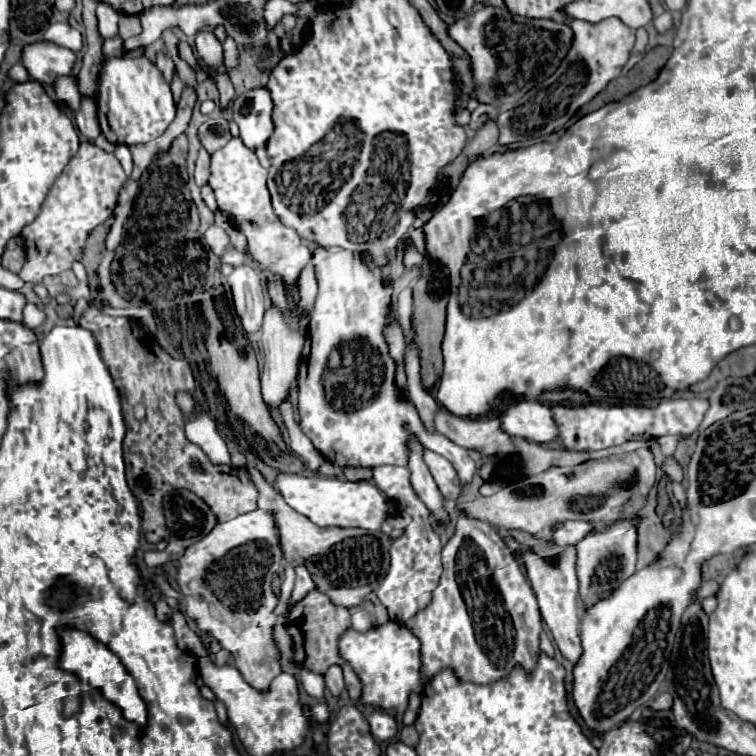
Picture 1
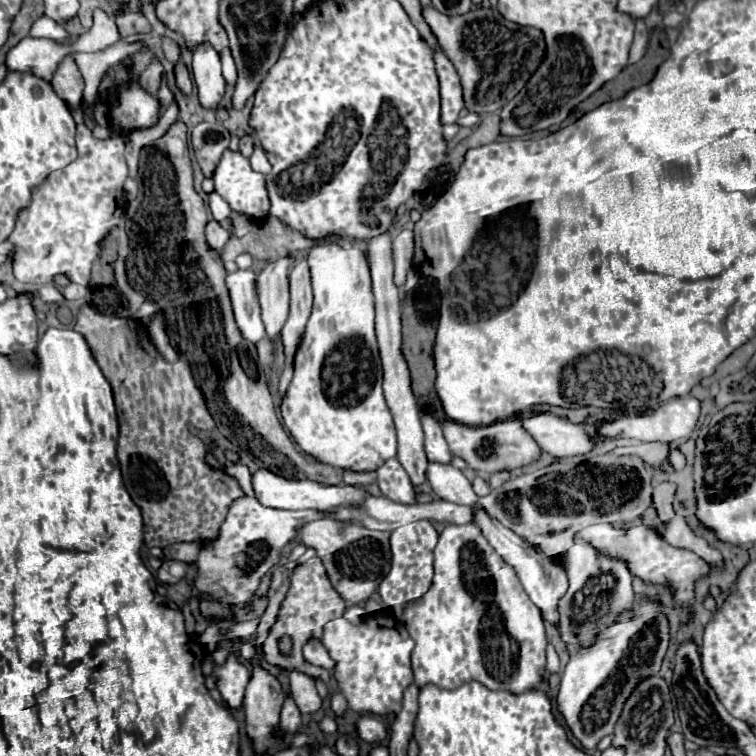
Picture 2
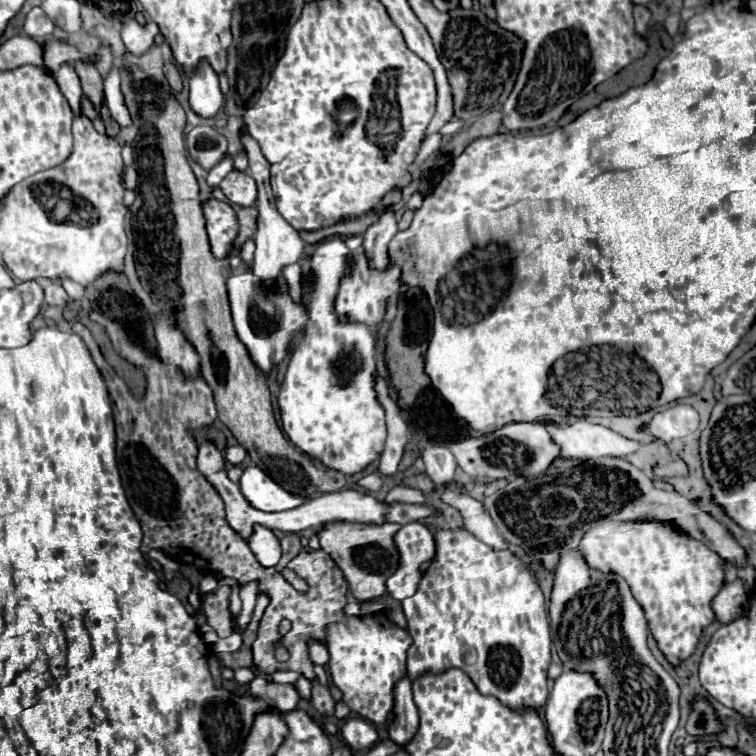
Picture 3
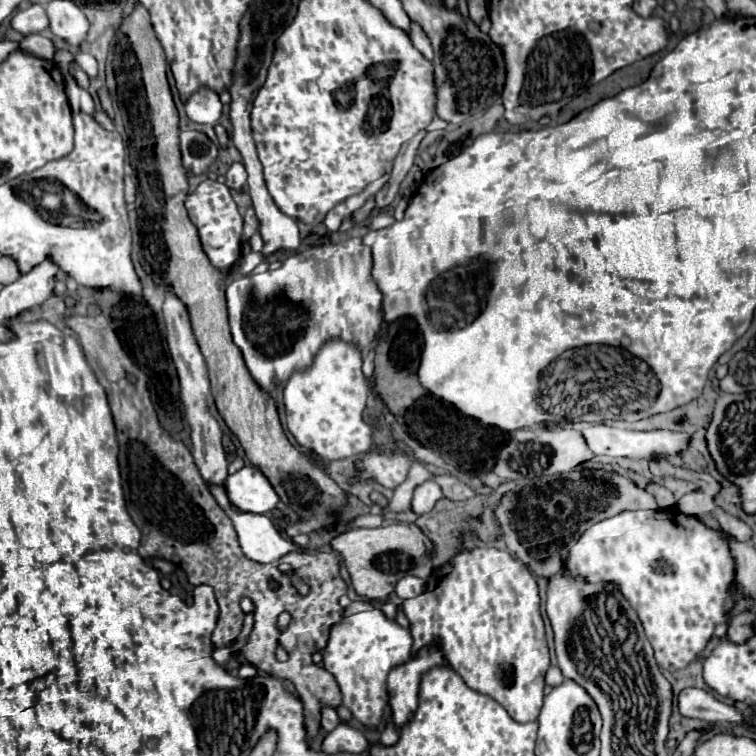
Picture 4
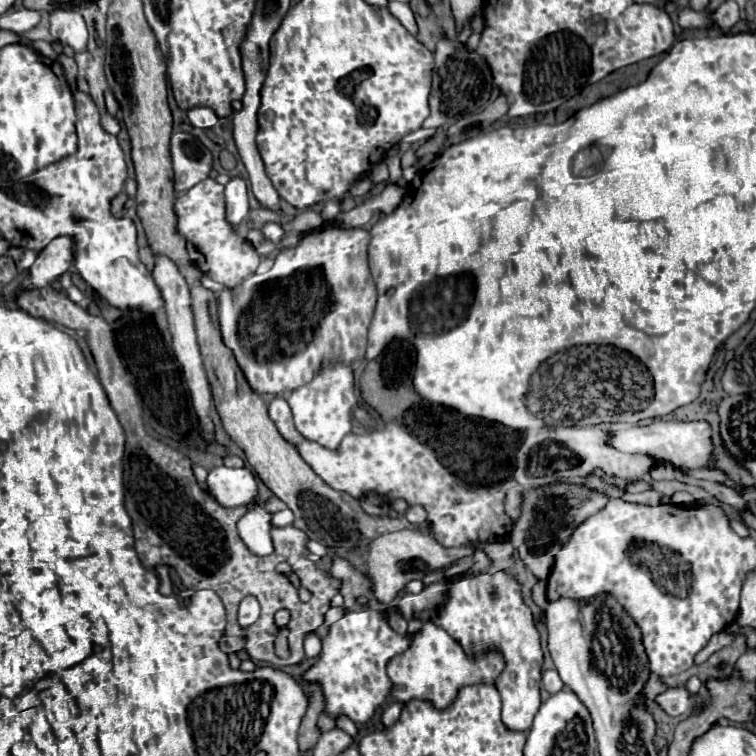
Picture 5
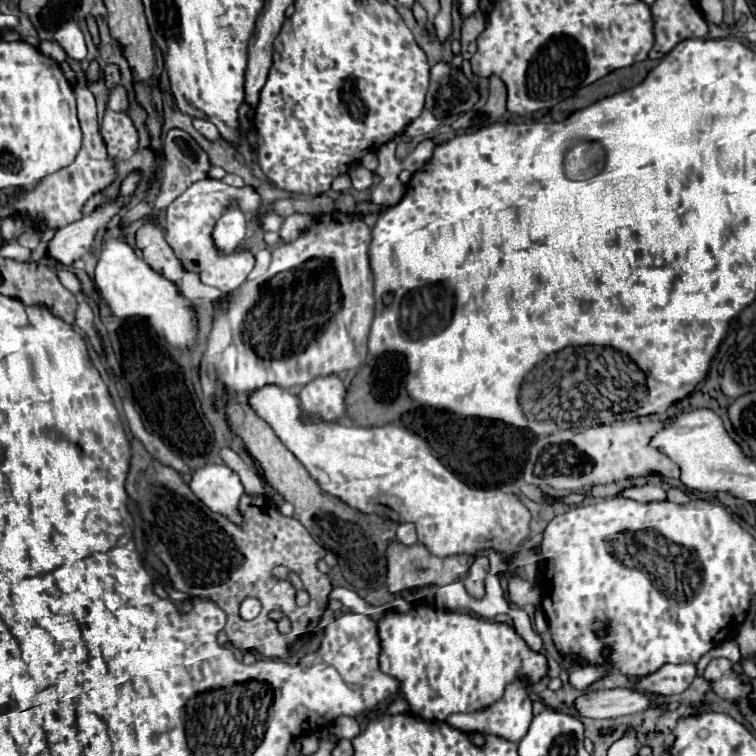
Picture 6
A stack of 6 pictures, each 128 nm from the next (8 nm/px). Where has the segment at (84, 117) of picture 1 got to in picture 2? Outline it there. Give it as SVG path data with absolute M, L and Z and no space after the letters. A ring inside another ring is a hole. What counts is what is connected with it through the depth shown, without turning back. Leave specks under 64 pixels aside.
M118 40L114 46L106 48L106 50L100 50L100 52L94 52L94 54L72 54L84 80L86 80L86 88L84 88L84 98L82 98L82 104L86 108L88 114L92 114L92 108L100 102L100 96L98 96L98 84L100 80L104 78L106 70L112 66L112 64L118 64L122 62L124 58L136 54L144 44L140 40L134 40L134 42L126 42L126 40Z

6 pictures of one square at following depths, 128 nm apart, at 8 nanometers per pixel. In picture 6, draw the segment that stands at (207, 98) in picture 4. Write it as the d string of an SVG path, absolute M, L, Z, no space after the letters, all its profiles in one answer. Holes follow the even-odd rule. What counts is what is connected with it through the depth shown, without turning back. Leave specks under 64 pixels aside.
M196 118L194 120L194 128L200 132L200 134L204 134L208 140L218 140L218 128L212 124L212 122L208 122L208 120L204 120L204 118Z

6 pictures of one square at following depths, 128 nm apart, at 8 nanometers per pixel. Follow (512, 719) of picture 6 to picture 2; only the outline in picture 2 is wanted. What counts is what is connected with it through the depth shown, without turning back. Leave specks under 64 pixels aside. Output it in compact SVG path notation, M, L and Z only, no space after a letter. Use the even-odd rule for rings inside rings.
M450 524L450 526L444 528L444 532L440 534L440 540L438 540L438 546L434 550L434 580L432 580L432 586L418 602L406 606L406 610L402 614L402 622L408 628L408 634L412 636L412 640L416 642L416 648L412 650L412 670L414 670L414 684L416 686L438 684L440 688L452 690L452 688L460 688L466 682L476 680L476 682L484 684L490 690L508 690L508 692L520 694L520 692L526 692L526 690L538 686L538 682L542 680L542 676L546 672L546 654L544 654L544 650L546 650L546 632L544 632L544 620L540 616L540 610L532 604L532 600L528 600L528 594L524 592L524 588L522 588L522 584L516 576L516 570L510 564L504 564L504 560L498 556L498 552L488 544L488 540L484 540L484 534L480 532L480 528L476 528L476 524L462 524L462 526ZM488 622L496 622L496 630L494 630L494 634L490 634L490 648L482 646L482 624L488 624ZM492 638L496 638L496 640L492 640ZM492 652L496 656L492 656ZM488 658L494 658L494 666L488 664ZM488 666L492 666L496 670L488 672ZM492 674L496 674L496 676L492 676Z

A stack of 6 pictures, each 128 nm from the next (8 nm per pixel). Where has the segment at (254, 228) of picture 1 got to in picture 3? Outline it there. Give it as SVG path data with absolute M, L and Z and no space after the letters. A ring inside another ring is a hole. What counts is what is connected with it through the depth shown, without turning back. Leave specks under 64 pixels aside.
M236 168L228 172L226 178L220 182L220 190L230 200L230 204L238 204L244 208L256 206L256 196L258 196L256 180L252 180L252 176L248 176L246 172L240 172Z

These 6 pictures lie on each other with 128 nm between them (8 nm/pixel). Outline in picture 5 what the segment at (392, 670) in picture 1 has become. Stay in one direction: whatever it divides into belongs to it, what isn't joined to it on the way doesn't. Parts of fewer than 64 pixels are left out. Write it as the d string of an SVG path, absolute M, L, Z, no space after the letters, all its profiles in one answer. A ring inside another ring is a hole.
M380 604L379 608L367 606L358 611L346 612L346 616L330 626L328 636L322 638L322 642L322 654L304 674L304 678L322 684L328 714L346 714L354 722L368 722L384 704L392 688L392 682L386 674L388 660L406 652L410 648L412 636L394 632L388 624L388 618L384 616L384 606Z

